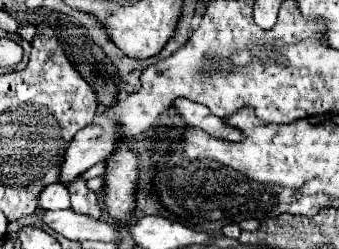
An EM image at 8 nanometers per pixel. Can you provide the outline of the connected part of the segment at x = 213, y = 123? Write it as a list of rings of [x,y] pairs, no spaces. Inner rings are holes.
[[[179,98],[173,104],[189,126],[197,126],[197,128],[205,130],[207,134],[223,138],[223,140],[233,140],[235,142],[235,140],[243,138],[241,130],[227,124],[227,120],[211,114],[203,104],[197,104],[197,102],[191,102],[191,100],[185,100],[185,98]]]

